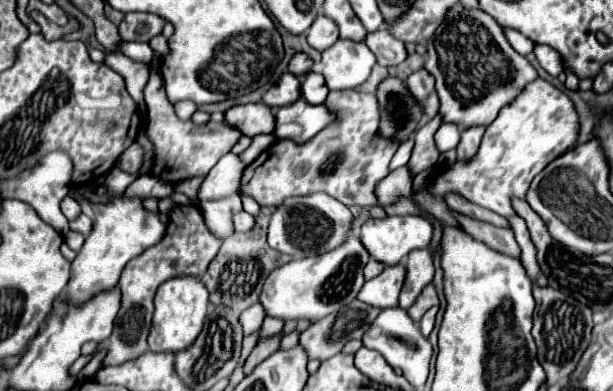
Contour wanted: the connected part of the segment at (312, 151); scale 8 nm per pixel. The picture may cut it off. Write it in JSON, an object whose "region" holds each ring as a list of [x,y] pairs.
{"region":[[[333,90],[325,106],[335,114],[335,122],[325,126],[305,144],[275,140],[243,170],[237,194],[253,198],[259,206],[281,206],[289,196],[307,196],[313,192],[325,192],[349,208],[375,206],[375,186],[389,174],[389,162],[401,140],[397,136],[379,136],[381,110],[375,92]]]}

